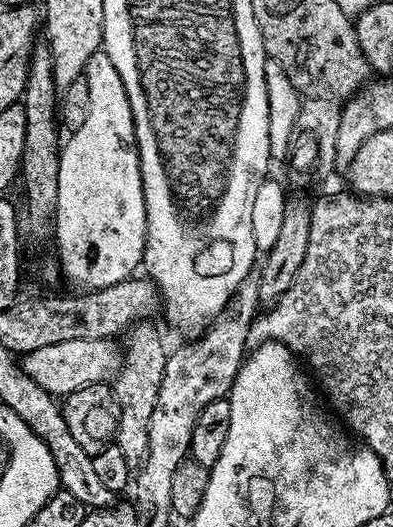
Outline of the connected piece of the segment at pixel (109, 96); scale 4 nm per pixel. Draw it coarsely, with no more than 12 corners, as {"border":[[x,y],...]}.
{"border":[[105,51],[58,154],[52,241],[79,290],[142,265],[134,116]]}

